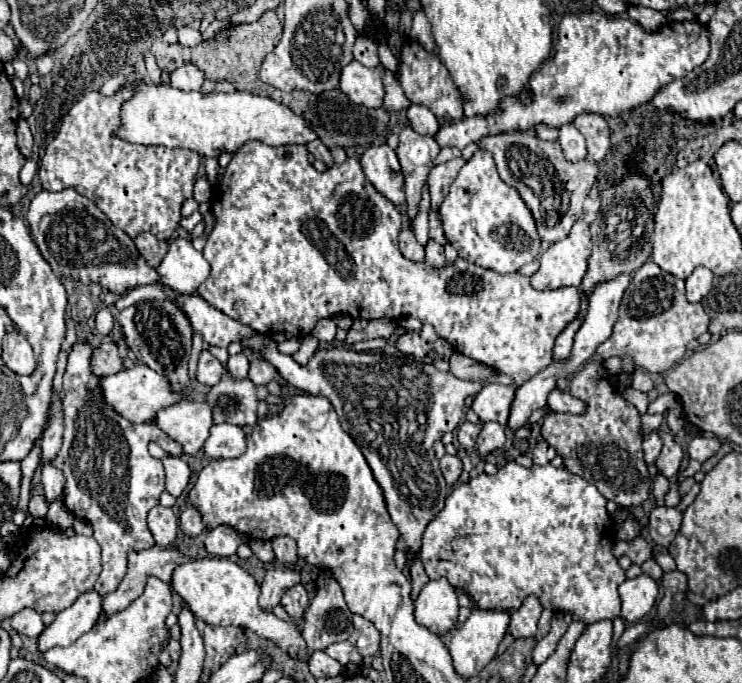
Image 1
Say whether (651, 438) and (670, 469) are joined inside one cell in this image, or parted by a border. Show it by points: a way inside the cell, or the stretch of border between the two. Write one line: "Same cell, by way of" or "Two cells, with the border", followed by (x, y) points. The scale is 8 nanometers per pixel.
Two cells, with the border (655, 463), (656, 459), (658, 459), (658, 457), (660, 456), (663, 447), (661, 434)

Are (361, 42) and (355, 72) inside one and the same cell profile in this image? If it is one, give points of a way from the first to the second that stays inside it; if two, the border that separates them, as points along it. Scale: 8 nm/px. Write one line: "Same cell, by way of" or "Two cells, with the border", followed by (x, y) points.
Two cells, with the border (354, 60), (359, 61), (360, 63), (362, 63), (362, 65), (365, 65), (369, 68), (377, 67), (380, 64)

